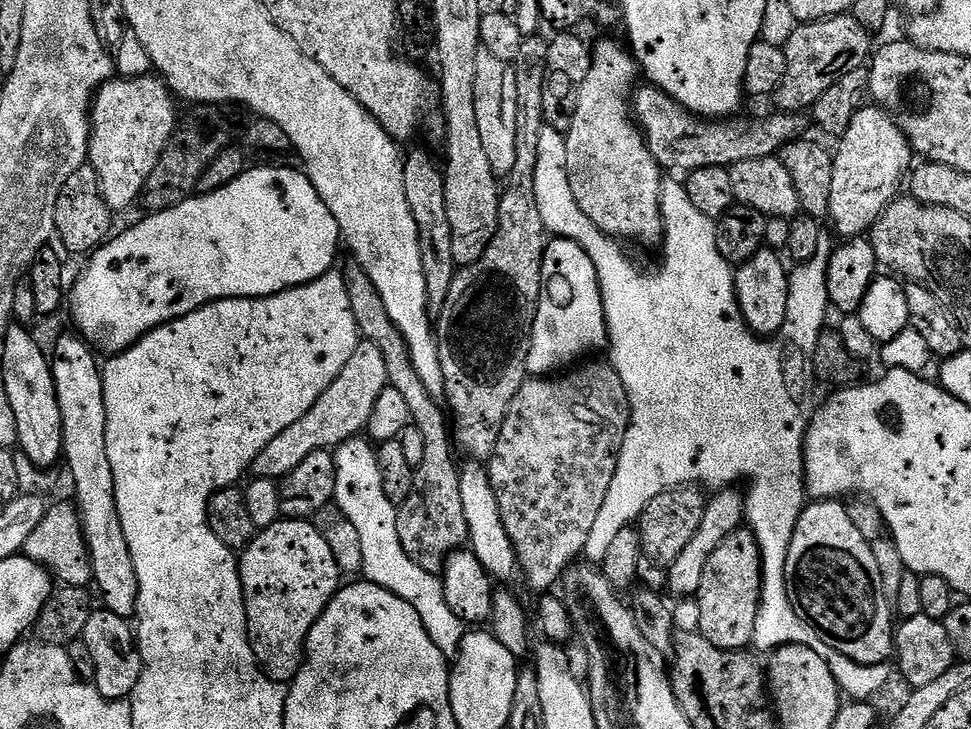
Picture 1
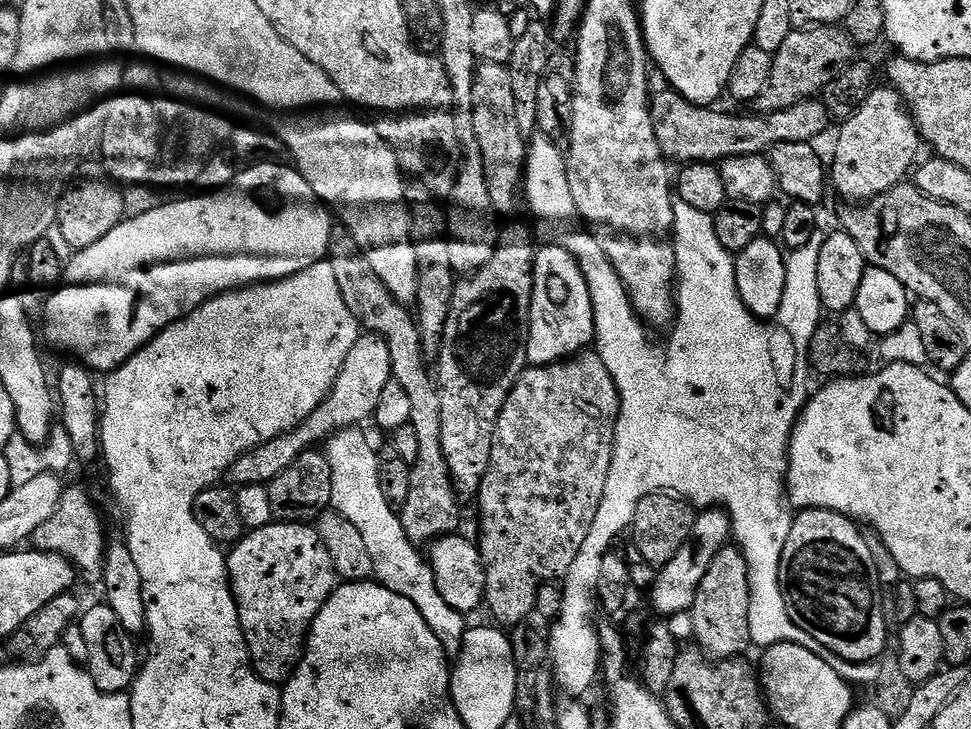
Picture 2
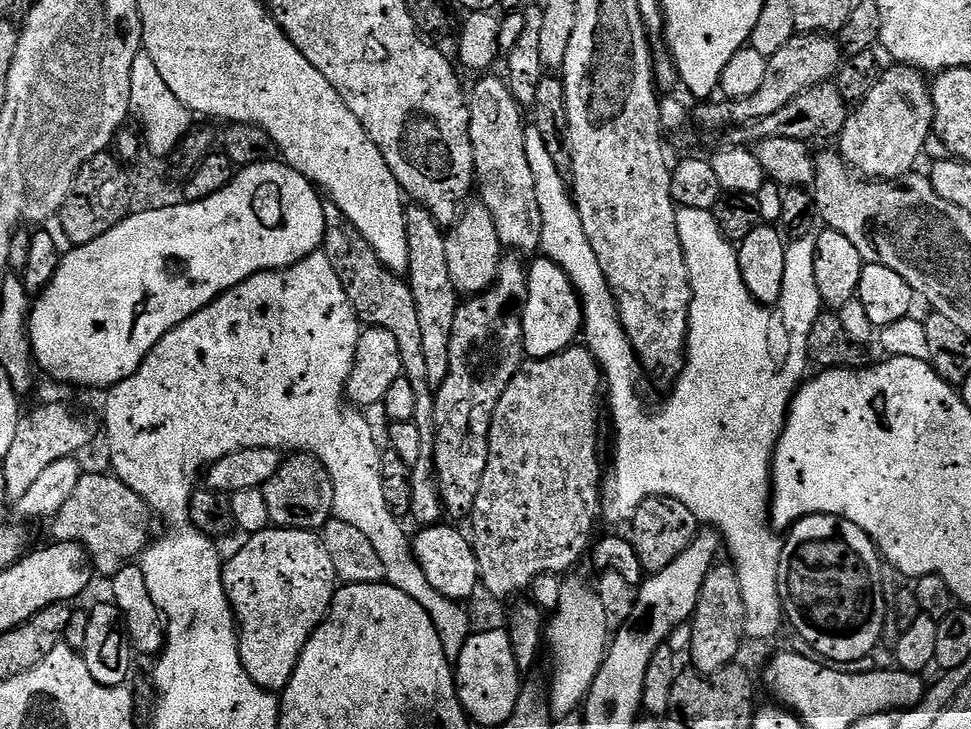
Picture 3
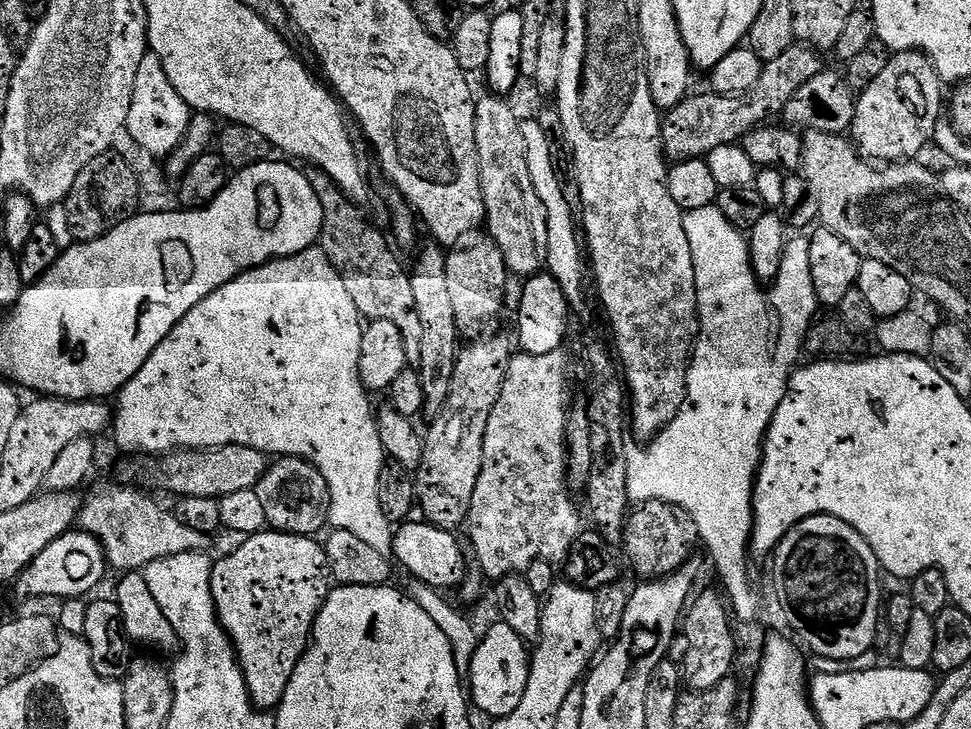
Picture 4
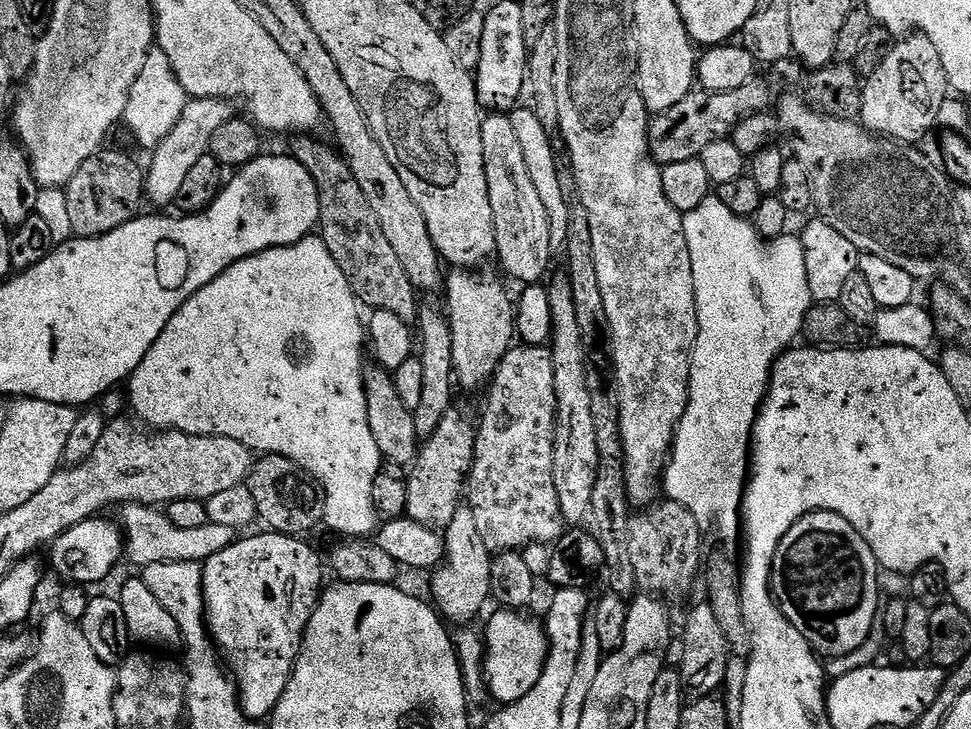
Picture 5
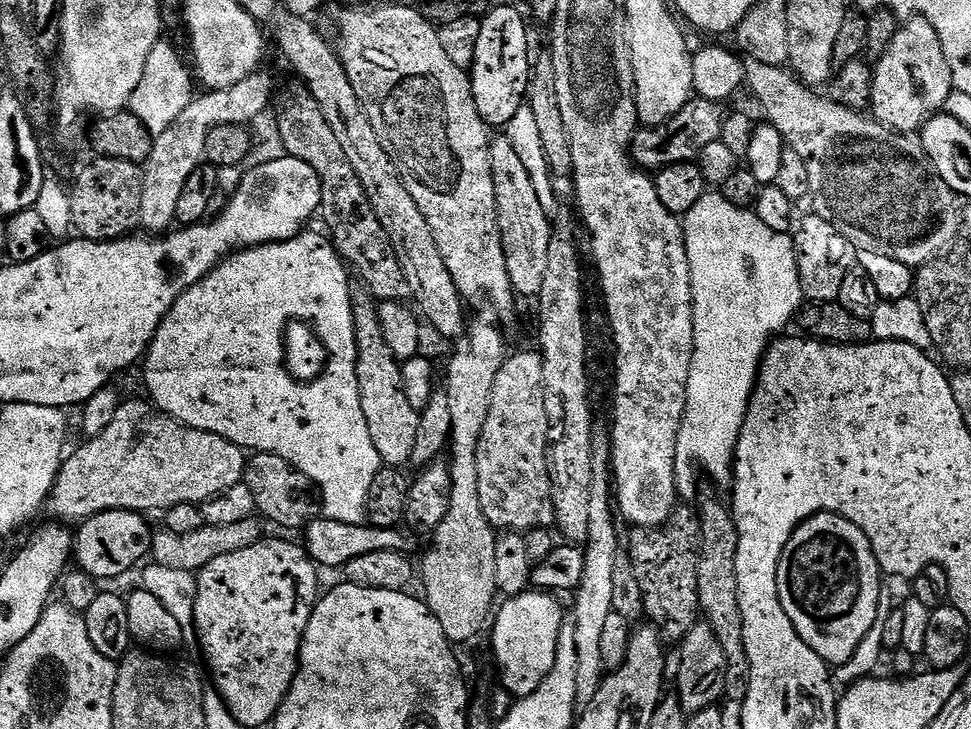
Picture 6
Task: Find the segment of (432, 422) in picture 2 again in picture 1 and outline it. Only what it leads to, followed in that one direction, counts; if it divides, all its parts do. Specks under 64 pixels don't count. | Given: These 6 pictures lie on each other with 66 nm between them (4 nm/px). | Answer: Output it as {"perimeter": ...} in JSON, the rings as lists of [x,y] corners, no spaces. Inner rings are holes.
{"perimeter":[[[352,266],[344,272],[346,290],[350,294],[350,310],[354,310],[356,324],[365,341],[378,350],[382,350],[382,359],[386,362],[386,374],[390,387],[402,393],[406,406],[410,406],[412,423],[422,433],[422,462],[412,473],[414,486],[410,486],[410,498],[396,508],[398,522],[398,542],[402,542],[402,550],[422,570],[443,573],[444,564],[453,552],[459,552],[468,544],[468,527],[462,510],[462,492],[460,490],[460,471],[458,463],[452,457],[453,439],[450,437],[446,420],[440,417],[441,401],[422,386],[422,378],[418,378],[418,370],[410,362],[410,354],[398,326],[390,322],[390,314],[386,314],[386,306],[382,306],[382,298],[378,298],[378,290],[374,290],[374,282],[358,266]]]}

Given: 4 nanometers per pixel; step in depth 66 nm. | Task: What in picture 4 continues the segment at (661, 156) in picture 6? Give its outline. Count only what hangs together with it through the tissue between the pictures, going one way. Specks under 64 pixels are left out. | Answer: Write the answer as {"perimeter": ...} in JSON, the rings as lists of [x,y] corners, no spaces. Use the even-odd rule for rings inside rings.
{"perimeter":[[[793,46],[786,54],[778,54],[776,60],[764,64],[762,74],[750,90],[739,92],[736,96],[719,96],[718,93],[705,90],[701,96],[689,94],[663,113],[660,121],[664,155],[669,161],[699,160],[707,158],[710,150],[743,141],[750,130],[761,127],[783,113],[784,107],[822,71],[821,53],[807,46]]]}

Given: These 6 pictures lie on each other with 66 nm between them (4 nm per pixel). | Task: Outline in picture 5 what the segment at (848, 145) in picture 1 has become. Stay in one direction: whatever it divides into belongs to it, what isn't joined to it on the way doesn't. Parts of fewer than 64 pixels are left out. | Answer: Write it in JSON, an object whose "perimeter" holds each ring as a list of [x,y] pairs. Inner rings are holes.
{"perimeter":[[[909,34],[897,39],[889,47],[886,58],[878,66],[878,70],[874,70],[872,75],[863,81],[862,106],[858,120],[868,131],[875,132],[877,136],[916,146],[921,143],[919,140],[931,128],[937,127],[938,110],[942,110],[942,102],[949,92],[948,75],[942,66],[942,58],[938,58],[938,50],[934,46],[934,42],[930,42],[928,36]]]}

